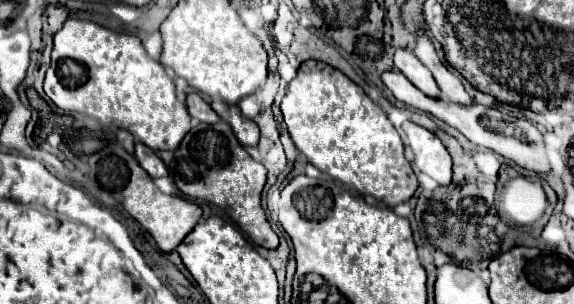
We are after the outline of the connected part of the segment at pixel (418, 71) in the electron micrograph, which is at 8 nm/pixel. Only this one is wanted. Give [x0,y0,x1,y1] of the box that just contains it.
[394,49,440,99]

